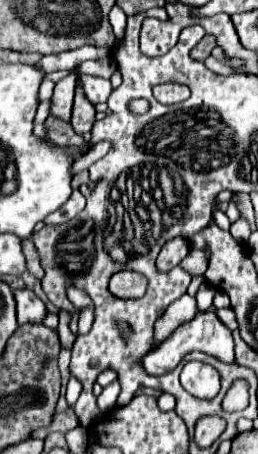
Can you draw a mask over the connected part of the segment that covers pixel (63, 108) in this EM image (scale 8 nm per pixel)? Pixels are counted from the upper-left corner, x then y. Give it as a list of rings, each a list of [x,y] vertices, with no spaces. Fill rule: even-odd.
[[[71,71],[67,77],[63,77],[55,83],[55,91],[51,97],[51,115],[53,117],[69,121],[73,93],[75,93],[75,71]]]

